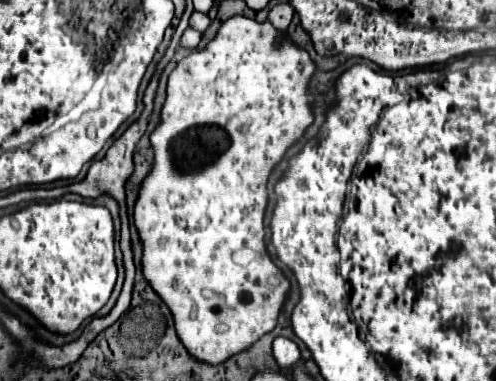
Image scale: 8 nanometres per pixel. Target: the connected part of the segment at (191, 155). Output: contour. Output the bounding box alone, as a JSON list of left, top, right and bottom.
[135,16,315,364]

